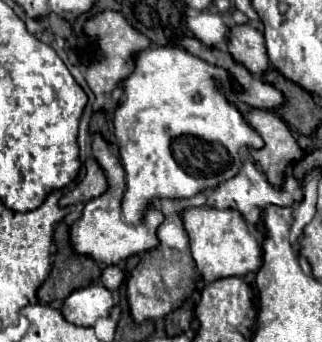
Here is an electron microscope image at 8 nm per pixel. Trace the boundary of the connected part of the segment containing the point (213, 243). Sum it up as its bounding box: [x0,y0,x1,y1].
[182,206,262,282]

